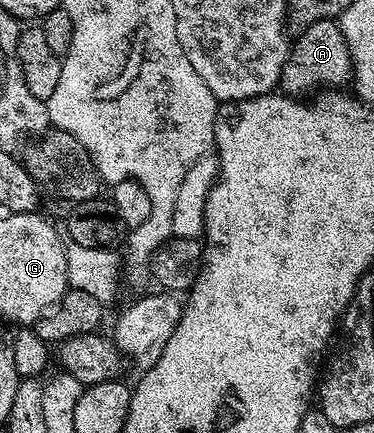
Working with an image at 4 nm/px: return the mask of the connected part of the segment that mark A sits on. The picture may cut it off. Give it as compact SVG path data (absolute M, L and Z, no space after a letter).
M326 18L302 27L299 39L290 43L287 59L279 77L278 89L289 98L306 99L324 88L343 88L352 81L349 44L341 32L338 21Z

